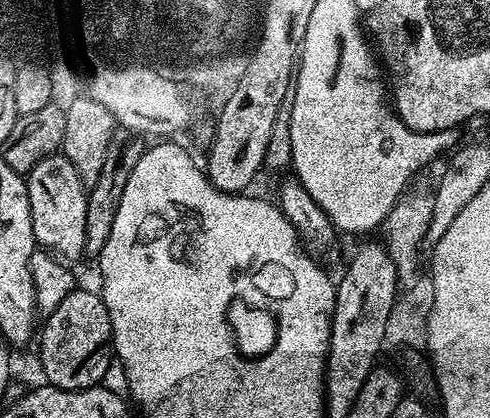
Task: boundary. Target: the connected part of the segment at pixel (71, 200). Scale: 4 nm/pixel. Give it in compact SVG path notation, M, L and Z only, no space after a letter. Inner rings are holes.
M56 152L51 157L40 159L36 167L32 167L26 177L28 187L28 203L32 207L32 231L35 242L45 252L53 253L55 257L67 262L74 263L78 256L83 256L86 243L86 195L88 187L83 184L76 167L61 152Z

